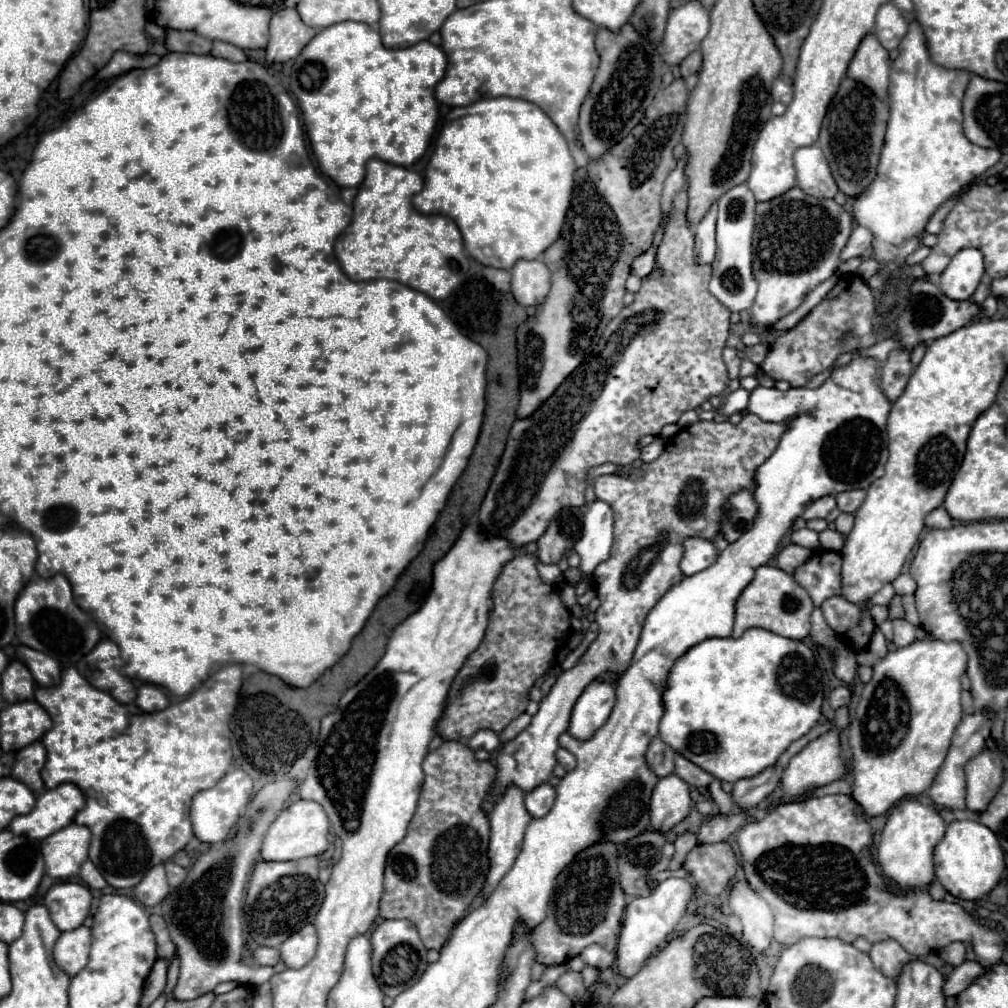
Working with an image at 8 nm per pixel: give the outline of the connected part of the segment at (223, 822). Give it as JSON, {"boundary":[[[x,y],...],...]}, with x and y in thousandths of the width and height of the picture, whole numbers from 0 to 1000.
{"boundary":[[[231,762],[223,768],[223,772],[209,784],[195,786],[189,798],[189,815],[191,815],[191,825],[199,835],[213,837],[221,835],[229,823],[229,819],[237,813],[237,810],[243,806],[245,798],[251,792],[251,774],[245,766]]]}

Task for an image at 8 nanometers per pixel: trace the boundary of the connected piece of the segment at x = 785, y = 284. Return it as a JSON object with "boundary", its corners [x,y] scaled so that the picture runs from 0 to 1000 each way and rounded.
{"boundary":[[[795,187],[751,202],[747,232],[747,274],[753,280],[751,296],[745,304],[745,319],[761,325],[775,313],[787,310],[799,294],[816,278],[828,272],[832,250],[846,228],[846,214],[828,198],[801,194]]]}

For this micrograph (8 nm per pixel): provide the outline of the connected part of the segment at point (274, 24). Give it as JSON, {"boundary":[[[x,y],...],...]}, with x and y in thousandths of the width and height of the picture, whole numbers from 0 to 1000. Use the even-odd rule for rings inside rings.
{"boundary":[[[293,8],[277,10],[269,20],[269,40],[263,50],[265,62],[285,62],[295,58],[295,54],[299,54],[313,34],[314,30],[303,26]]]}

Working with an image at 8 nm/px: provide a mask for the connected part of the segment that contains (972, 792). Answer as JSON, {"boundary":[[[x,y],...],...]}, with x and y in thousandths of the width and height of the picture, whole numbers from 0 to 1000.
{"boundary":[[[981,738],[971,750],[959,756],[959,804],[973,808],[979,804],[981,796],[987,792],[995,776],[995,756],[987,744],[987,738]]]}

